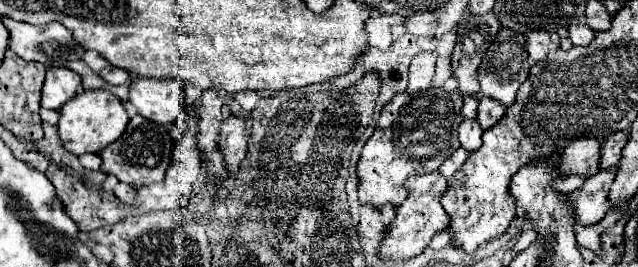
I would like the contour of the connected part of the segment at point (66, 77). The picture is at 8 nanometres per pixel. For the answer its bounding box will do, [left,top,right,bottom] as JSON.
[42,68,80,110]

